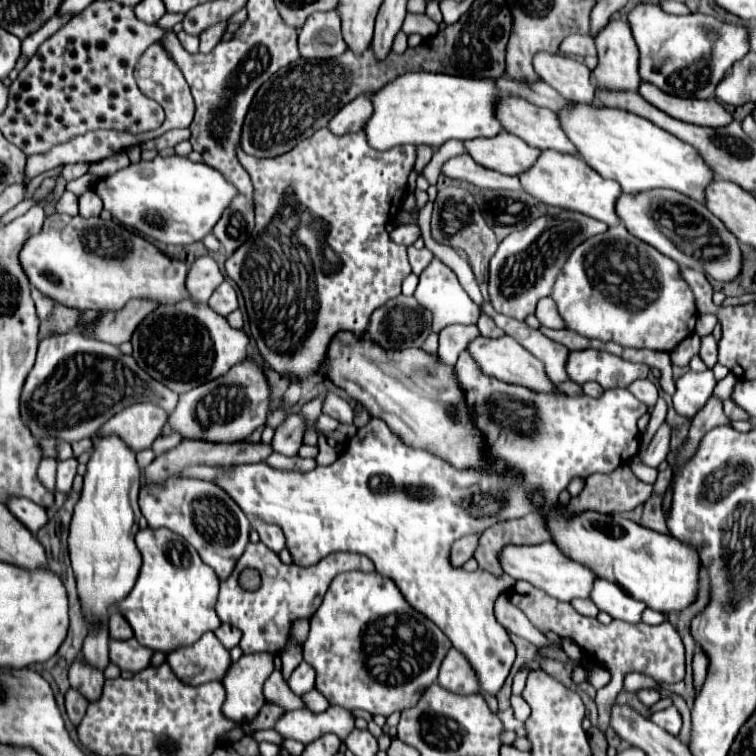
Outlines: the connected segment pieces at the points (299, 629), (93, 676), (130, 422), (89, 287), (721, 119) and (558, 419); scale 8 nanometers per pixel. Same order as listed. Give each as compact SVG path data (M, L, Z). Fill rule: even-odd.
M298 618L298 622L292 624L292 636L302 644L306 634L308 634L308 626L310 626L310 620L308 618Z
M78 652L78 656L74 658L70 672L70 686L78 688L90 702L94 702L96 698L100 698L102 694L102 686L104 686L104 672L96 666L92 666L90 662L86 662L86 658L82 656L82 652Z
M140 402L118 412L102 426L100 432L116 432L132 450L140 452L152 446L152 442L162 434L166 422L166 410L160 410L160 406L150 406L148 402Z
M52 214L46 218L44 228L40 234L30 236L20 252L20 264L28 274L34 288L38 288L48 298L64 304L68 308L76 308L80 312L94 310L94 312L116 312L126 306L128 300L144 298L156 304L172 306L174 302L188 300L186 290L186 276L188 266L180 260L166 256L154 244L144 240L132 230L126 230L116 220L102 220L102 218L82 218L82 216L68 216L68 214Z
M642 82L640 84L640 96L656 106L658 110L666 112L672 118L678 118L688 124L696 126L708 126L708 128L722 128L728 126L734 116L716 100L694 100L694 98L674 98L670 94L664 94L652 84Z
M468 352L460 354L458 364L454 366L454 376L466 398L470 420L484 438L484 450L488 454L486 460L504 462L506 472L484 472L480 468L456 470L450 466L450 462L430 454L428 450L404 444L384 420L372 418L366 426L358 428L354 438L348 440L344 454L340 454L330 466L316 466L306 474L286 474L282 470L272 470L264 462L232 466L234 470L222 474L216 484L238 502L246 516L258 516L266 522L276 522L284 530L286 546L296 566L314 566L332 552L366 554L382 576L394 580L406 602L420 614L426 614L426 618L430 618L440 630L444 630L452 646L466 656L478 676L480 692L496 696L512 668L516 648L506 628L496 620L494 602L498 594L513 587L516 580L510 576L496 578L480 568L466 572L464 568L450 566L448 556L452 542L468 534L482 534L482 530L488 526L506 520L518 520L526 514L546 516L558 506L558 494L574 478L588 478L596 472L610 474L618 466L626 464L638 454L640 432L636 422L646 412L646 406L642 406L642 402L638 402L624 388L604 390L600 398L590 398L586 394L534 394L534 390L526 390L526 386L510 386L496 378L484 376ZM536 492L542 492L544 496L542 506L532 502Z

